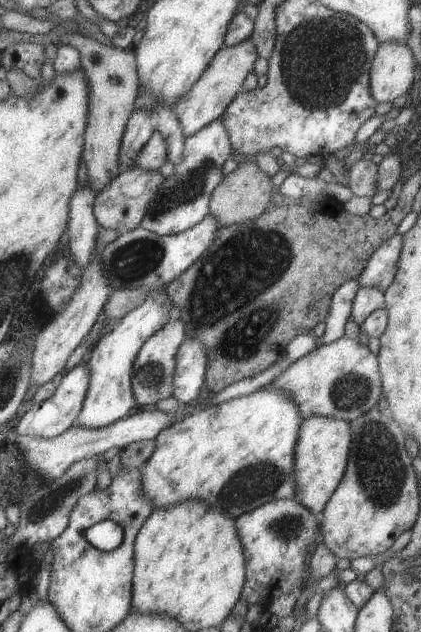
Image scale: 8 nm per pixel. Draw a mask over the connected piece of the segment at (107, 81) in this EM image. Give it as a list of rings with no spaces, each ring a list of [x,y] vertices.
[[[66,32],[57,39],[57,44],[68,44],[80,53],[80,69],[88,83],[88,110],[82,145],[82,158],[90,186],[99,191],[118,173],[118,153],[126,121],[136,108],[138,77],[135,56],[131,51],[107,46],[81,36],[79,32]]]

